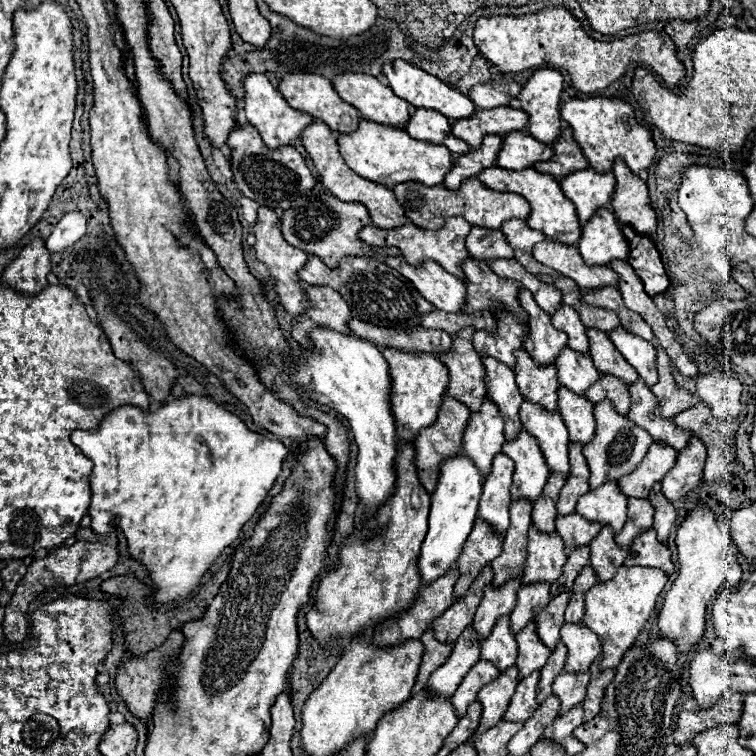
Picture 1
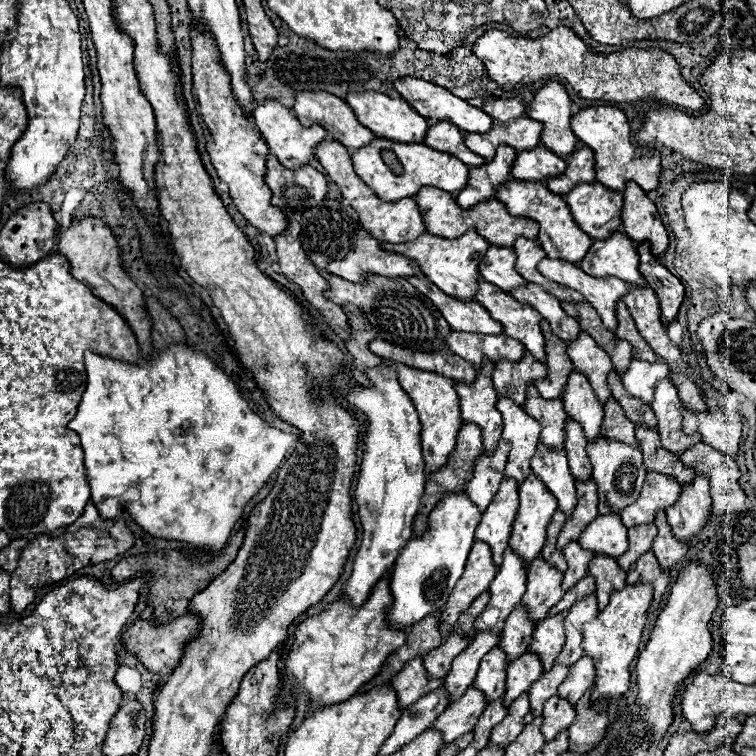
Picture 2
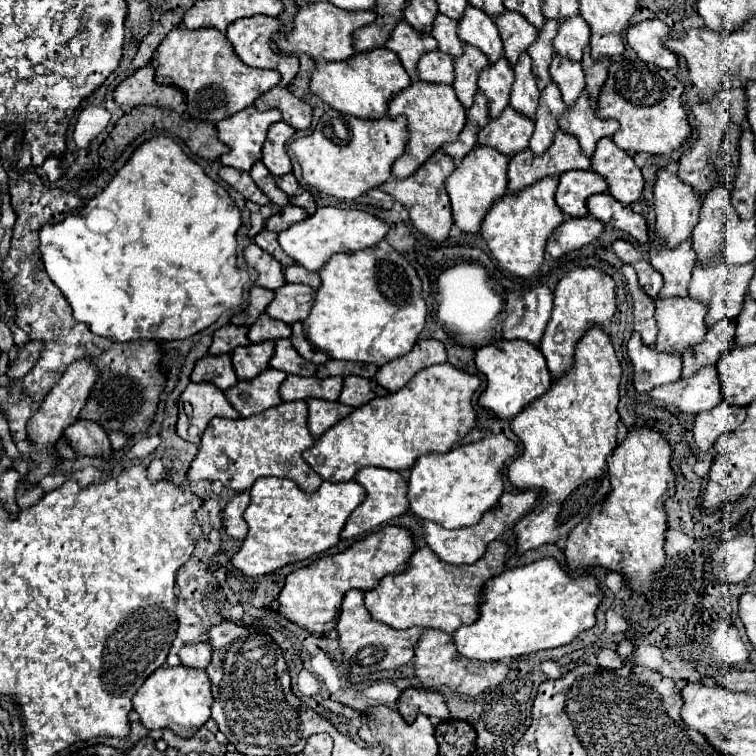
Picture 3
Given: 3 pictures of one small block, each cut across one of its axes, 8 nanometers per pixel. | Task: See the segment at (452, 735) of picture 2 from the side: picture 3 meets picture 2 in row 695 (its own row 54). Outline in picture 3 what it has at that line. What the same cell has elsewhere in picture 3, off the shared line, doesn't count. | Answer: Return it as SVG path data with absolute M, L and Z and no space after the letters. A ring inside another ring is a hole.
M464 44L464 54L454 60L456 80L454 80L452 88L456 90L456 96L466 110L472 106L474 94L478 92L478 76L488 64L490 64L488 58L484 58L484 54L480 54L480 50L476 50L474 46L468 46L468 44Z

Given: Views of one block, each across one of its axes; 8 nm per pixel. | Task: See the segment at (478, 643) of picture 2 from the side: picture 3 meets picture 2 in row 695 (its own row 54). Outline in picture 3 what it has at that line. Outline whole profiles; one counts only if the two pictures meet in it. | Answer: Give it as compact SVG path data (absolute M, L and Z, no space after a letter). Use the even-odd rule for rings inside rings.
M438 14L438 16L436 16L432 36L434 36L436 42L438 42L438 48L440 48L442 52L450 54L452 58L460 58L460 54L462 54L462 50L464 50L464 48L462 48L464 44L460 42L456 30L458 30L458 22L456 22L456 20L452 20L452 18L444 16L444 14Z

